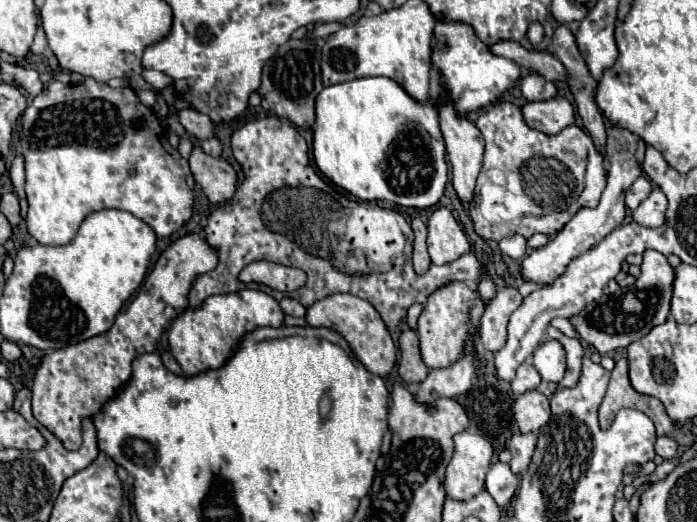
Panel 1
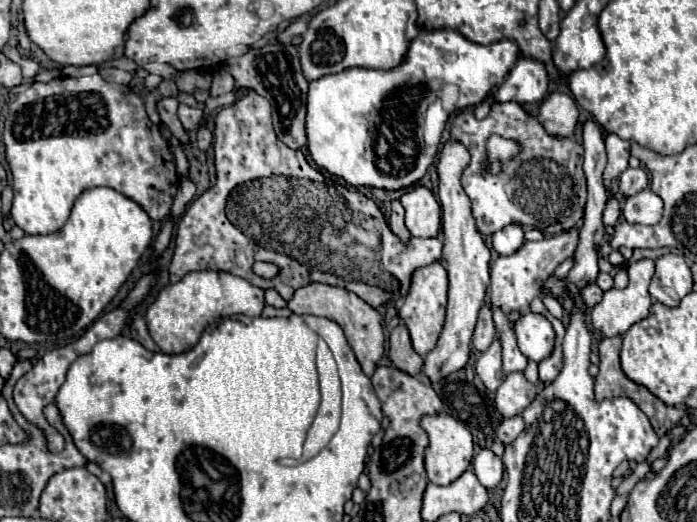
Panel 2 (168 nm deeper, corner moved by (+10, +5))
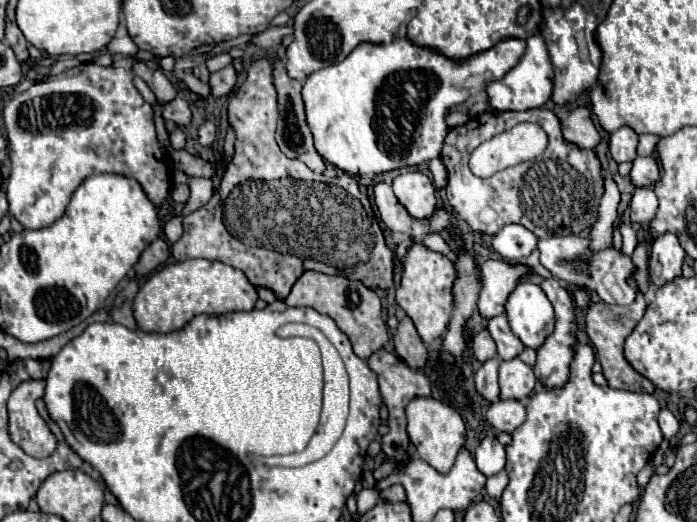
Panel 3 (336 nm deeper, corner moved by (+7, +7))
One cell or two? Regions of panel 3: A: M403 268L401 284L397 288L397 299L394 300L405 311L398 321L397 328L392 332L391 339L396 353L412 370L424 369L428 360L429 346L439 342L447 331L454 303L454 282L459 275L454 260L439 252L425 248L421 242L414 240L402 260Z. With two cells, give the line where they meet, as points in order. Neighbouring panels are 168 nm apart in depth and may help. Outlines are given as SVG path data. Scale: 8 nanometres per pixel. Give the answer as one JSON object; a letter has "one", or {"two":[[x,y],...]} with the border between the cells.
{"A":{"two":[[406,316],[412,321],[418,336],[428,344]]}}

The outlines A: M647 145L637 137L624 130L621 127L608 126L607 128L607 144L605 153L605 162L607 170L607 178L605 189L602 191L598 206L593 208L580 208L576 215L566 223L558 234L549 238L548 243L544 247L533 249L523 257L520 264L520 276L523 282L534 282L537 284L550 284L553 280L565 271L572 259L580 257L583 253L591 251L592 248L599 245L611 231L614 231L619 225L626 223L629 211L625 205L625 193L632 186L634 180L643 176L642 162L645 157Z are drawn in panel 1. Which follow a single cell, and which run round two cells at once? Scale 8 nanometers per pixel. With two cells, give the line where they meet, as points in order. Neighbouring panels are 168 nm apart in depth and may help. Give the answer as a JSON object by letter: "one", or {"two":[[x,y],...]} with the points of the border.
{"A":"one"}

